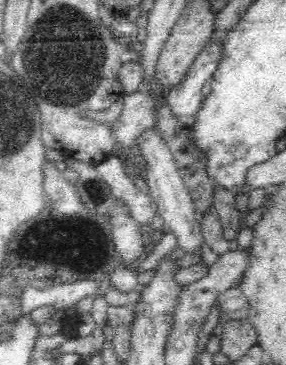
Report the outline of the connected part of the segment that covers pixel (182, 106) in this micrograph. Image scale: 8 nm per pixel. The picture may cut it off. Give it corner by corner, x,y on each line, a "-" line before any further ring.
213,40
207,42
204,50
197,56
193,65
189,67
185,77
165,95
165,103
169,106
171,114
179,120
179,124
183,124
184,126
184,123
189,118
193,118
197,111
199,111
204,99
204,95
201,93
203,91
203,85
205,85
207,80
211,80
211,75
213,75
219,61
221,61
221,47
221,42
213,42

